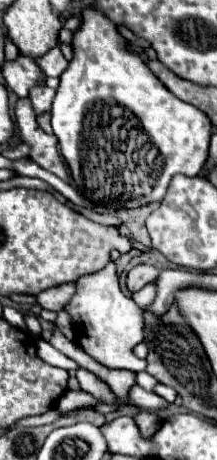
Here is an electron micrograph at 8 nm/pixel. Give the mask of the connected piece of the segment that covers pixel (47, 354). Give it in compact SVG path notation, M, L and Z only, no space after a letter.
M38 339L38 355L40 355L42 361L46 361L46 363L50 363L50 365L58 365L58 367L62 367L62 369L66 369L66 371L76 371L76 369L80 369L80 365L78 365L76 361L72 361L72 359L68 359L66 355L58 353L50 343L46 343L46 341L42 341L42 339Z

